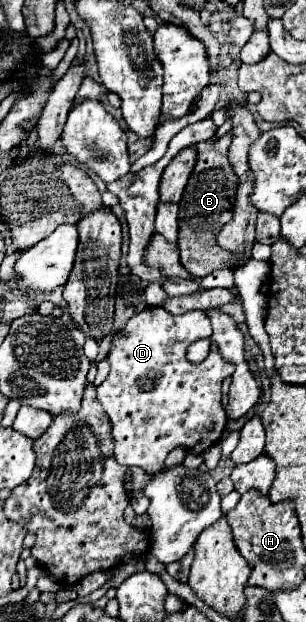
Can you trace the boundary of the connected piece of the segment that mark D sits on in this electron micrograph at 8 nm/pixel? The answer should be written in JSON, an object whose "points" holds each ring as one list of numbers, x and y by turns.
{"points":[[152,306,130,318,124,330,112,336,112,346,108,352,110,376,104,384,96,388,96,398,112,422,114,456,120,464,140,466,144,472,156,474,164,468,164,460,174,448,184,448,192,454,202,454,222,438,228,422,226,410,222,406,222,382,232,376,236,368,232,362,224,362,216,342,202,364,190,364,186,360,188,346,196,340,210,336,212,328,204,312,186,312,174,316,164,308]]}

